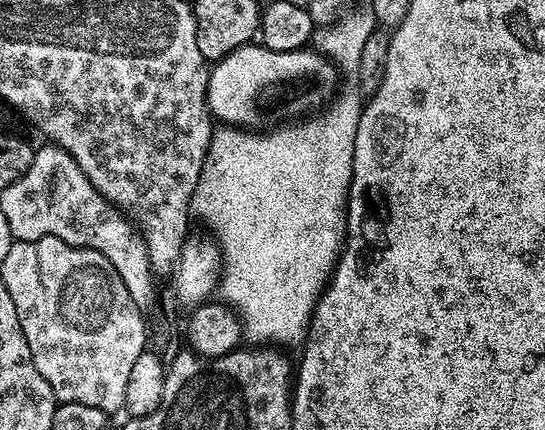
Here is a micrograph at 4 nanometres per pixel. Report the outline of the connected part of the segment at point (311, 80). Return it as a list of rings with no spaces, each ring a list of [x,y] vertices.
[[[248,44],[214,63],[207,76],[207,108],[212,119],[220,118],[220,123],[241,131],[267,132],[330,107],[341,70],[326,54],[311,49],[273,52],[262,44]]]

